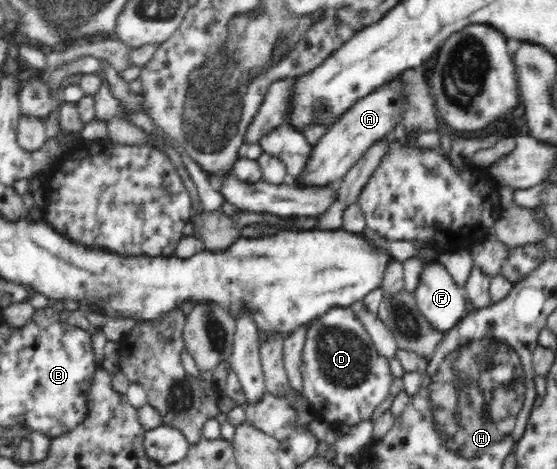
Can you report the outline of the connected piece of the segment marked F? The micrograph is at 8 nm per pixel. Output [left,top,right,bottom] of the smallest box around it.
[413,260,467,332]

